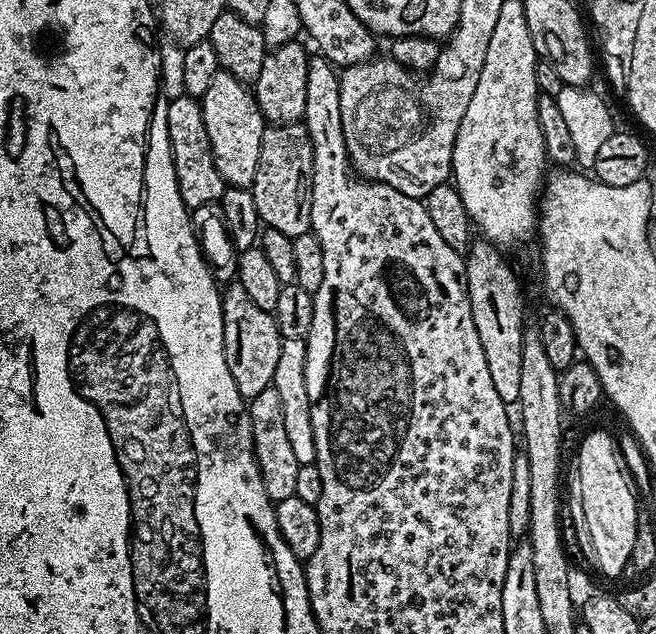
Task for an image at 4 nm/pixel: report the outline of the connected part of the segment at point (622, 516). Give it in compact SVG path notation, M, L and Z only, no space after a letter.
M604 432L590 433L581 442L576 456L576 476L580 479L580 512L584 515L584 528L588 531L596 564L604 576L623 577L630 550L634 550L638 513L637 493L622 463L617 441Z

